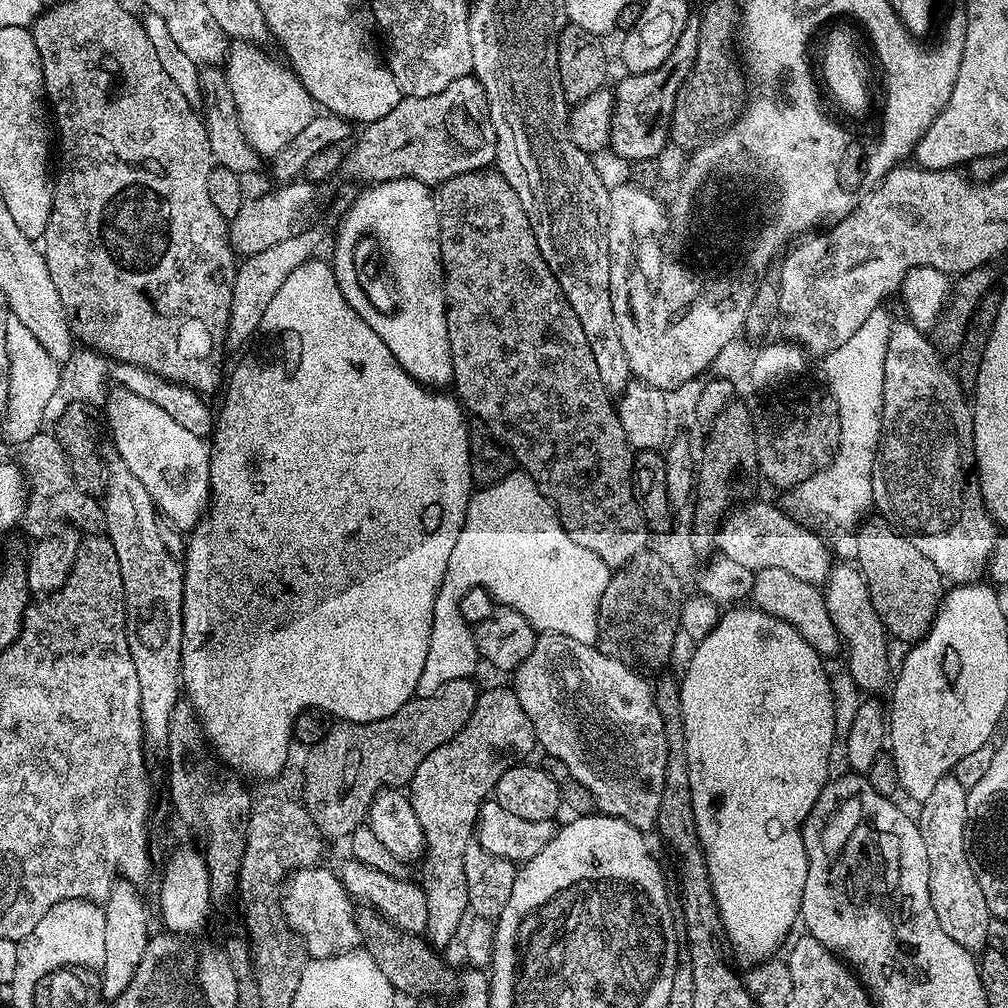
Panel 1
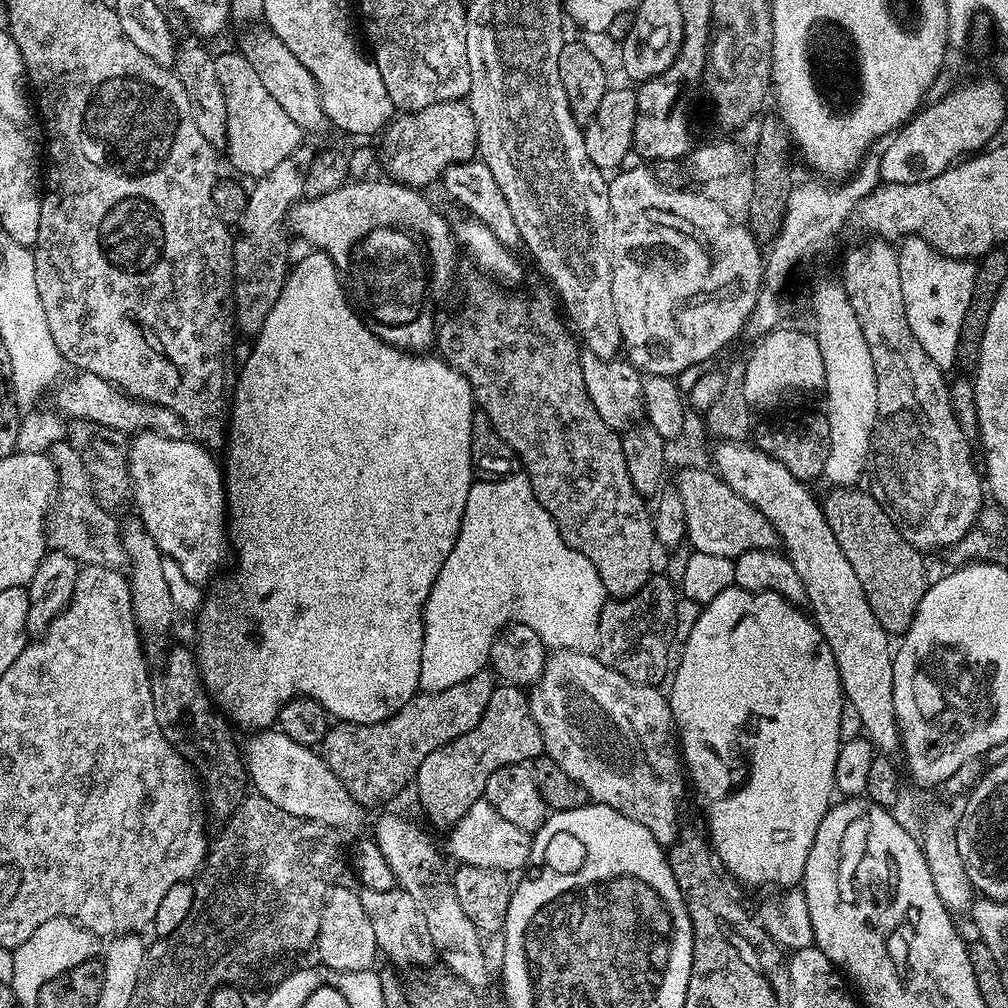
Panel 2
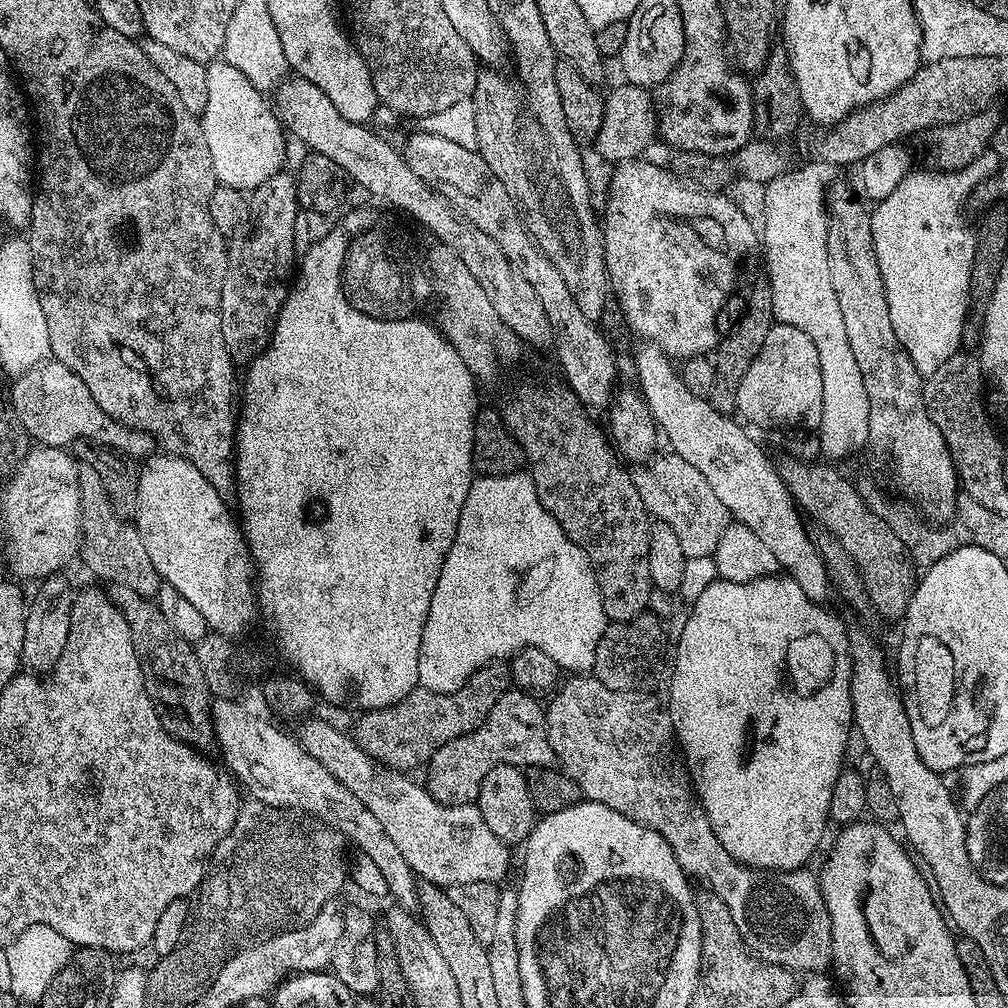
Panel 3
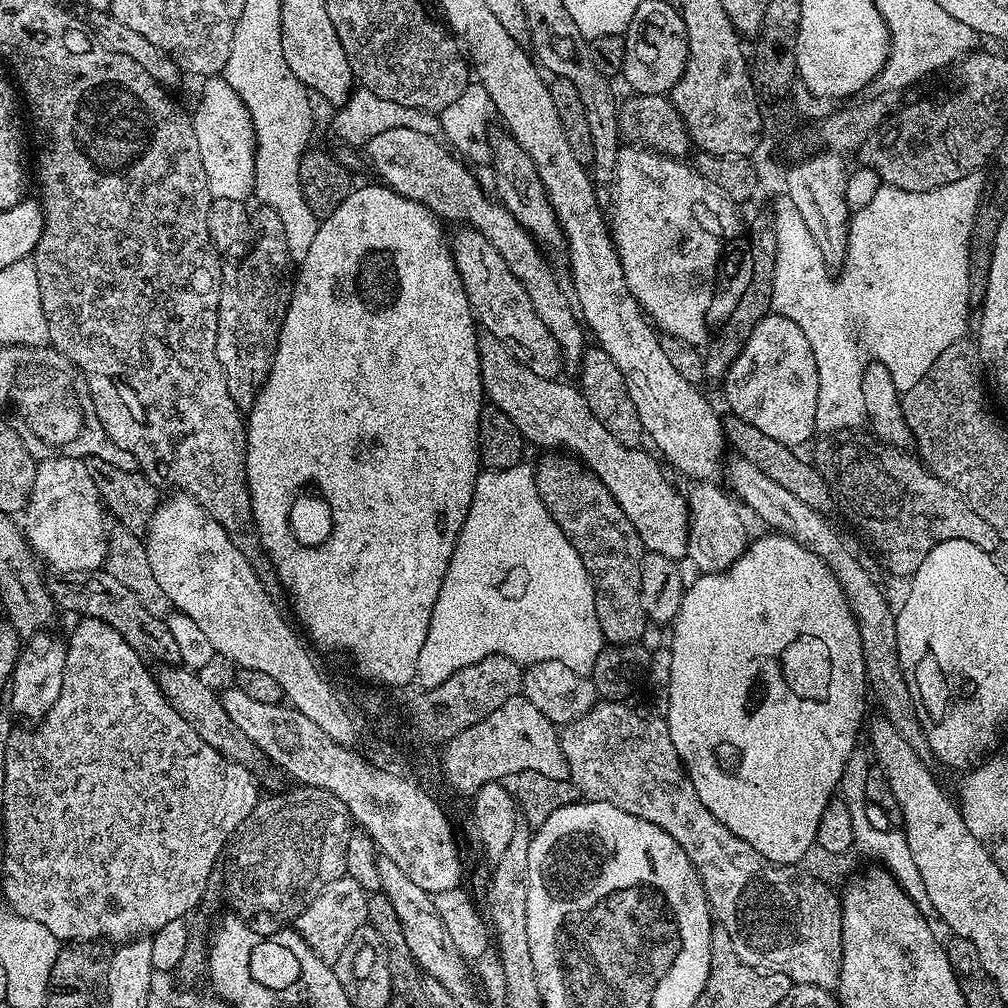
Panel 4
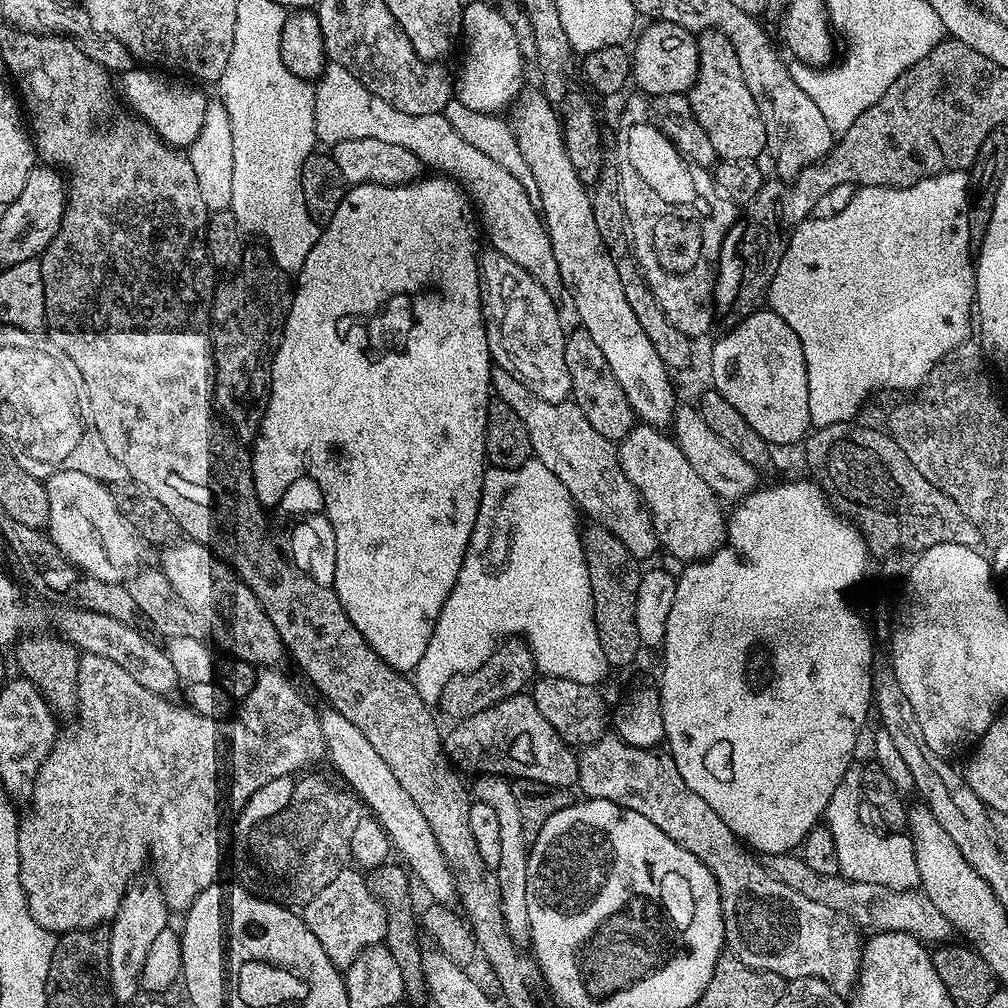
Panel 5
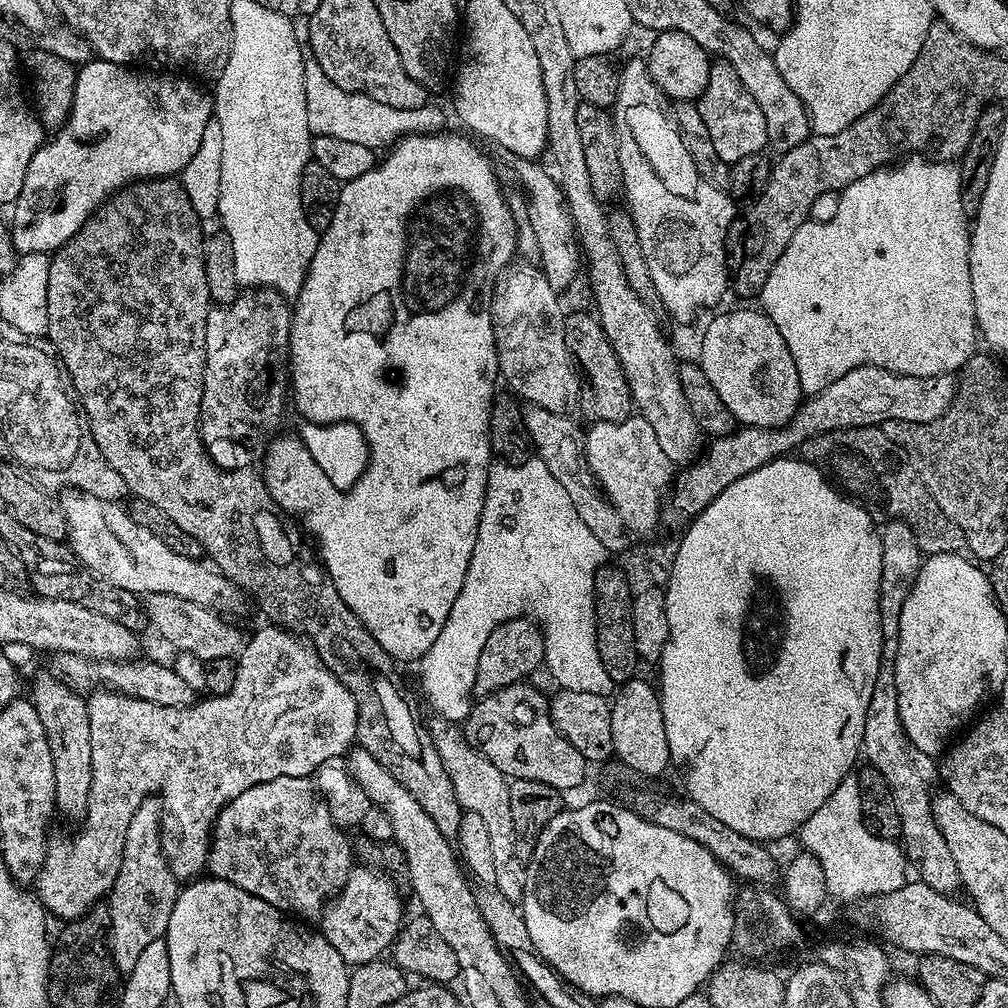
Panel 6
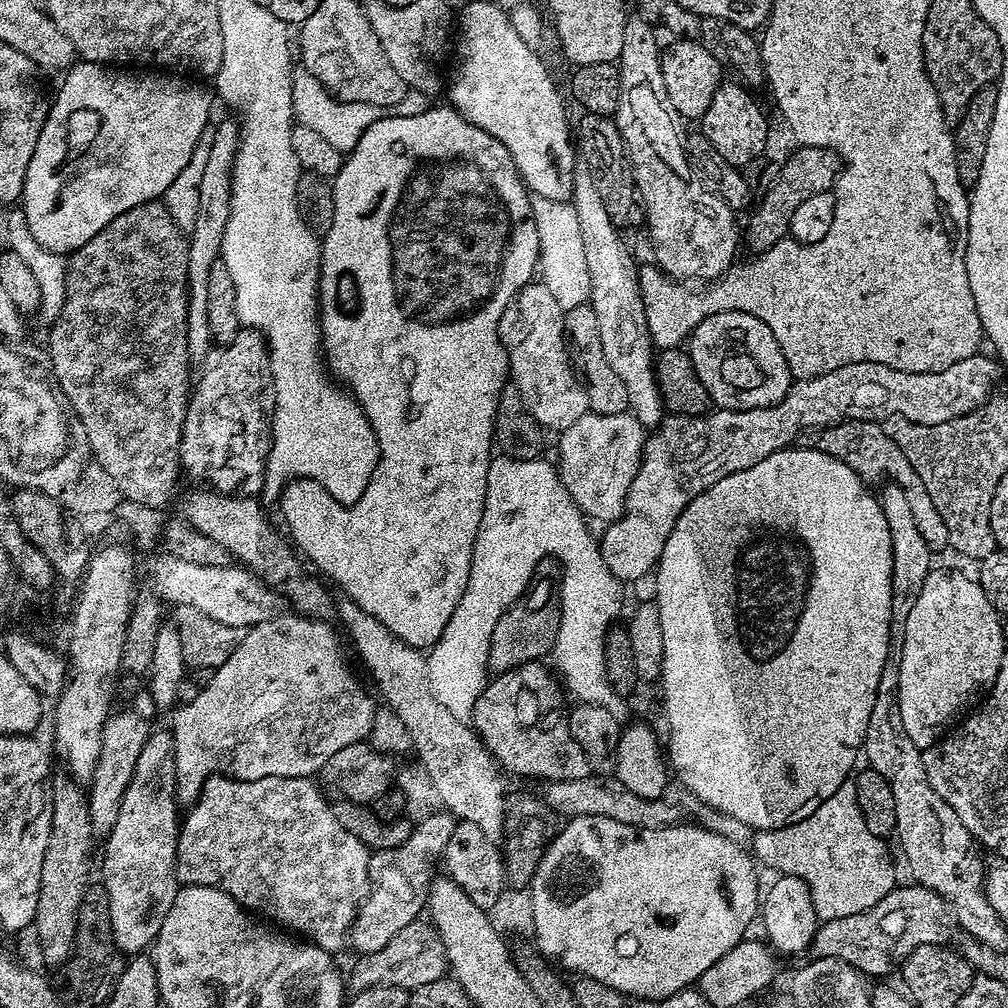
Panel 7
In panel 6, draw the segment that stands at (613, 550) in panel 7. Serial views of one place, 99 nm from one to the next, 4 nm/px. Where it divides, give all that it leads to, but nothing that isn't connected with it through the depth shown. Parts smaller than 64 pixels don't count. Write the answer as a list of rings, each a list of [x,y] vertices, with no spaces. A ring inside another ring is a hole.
[[[862,366],[842,374],[838,382],[830,382],[826,390],[822,390],[816,396],[808,396],[801,403],[800,408],[794,414],[794,418],[788,424],[783,424],[780,428],[750,428],[747,426],[737,427],[728,433],[727,436],[718,436],[711,441],[712,448],[705,447],[702,455],[695,462],[687,465],[684,472],[675,477],[670,488],[670,504],[676,512],[688,512],[695,514],[701,512],[707,504],[714,502],[730,482],[758,470],[764,464],[769,464],[772,460],[779,460],[787,457],[792,452],[803,446],[807,440],[813,440],[821,432],[833,432],[843,428],[874,428],[883,426],[888,420],[901,420],[902,422],[914,422],[915,424],[925,424],[934,422],[951,406],[956,399],[958,391],[958,380],[955,375],[946,376],[907,376],[891,372],[878,366]]]

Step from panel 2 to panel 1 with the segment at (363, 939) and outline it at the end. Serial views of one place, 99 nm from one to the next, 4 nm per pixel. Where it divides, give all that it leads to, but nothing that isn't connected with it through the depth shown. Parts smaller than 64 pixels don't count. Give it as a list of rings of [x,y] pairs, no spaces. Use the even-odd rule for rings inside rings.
[[[324,871],[296,872],[288,884],[288,894],[281,904],[284,921],[304,939],[309,957],[317,960],[330,958],[339,952],[350,952],[361,943],[356,925],[357,909],[341,877]]]

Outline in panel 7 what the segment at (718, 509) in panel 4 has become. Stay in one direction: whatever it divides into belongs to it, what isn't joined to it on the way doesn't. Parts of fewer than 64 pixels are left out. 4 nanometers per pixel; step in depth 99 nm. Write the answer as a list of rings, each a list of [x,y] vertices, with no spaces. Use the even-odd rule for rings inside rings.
[[[589,410],[574,422],[574,426],[559,433],[560,481],[589,521],[611,522],[622,515],[630,482],[634,480],[634,474],[638,474],[640,459],[644,457],[645,439],[646,429],[631,411],[598,414]]]

